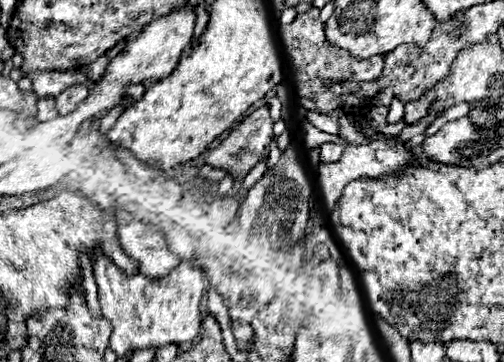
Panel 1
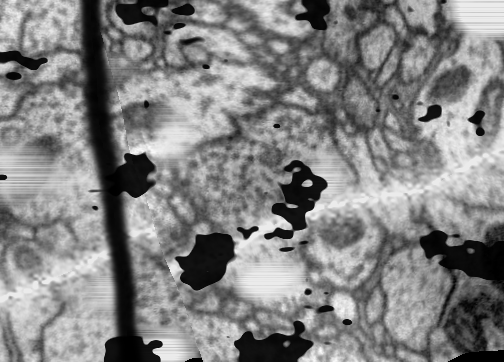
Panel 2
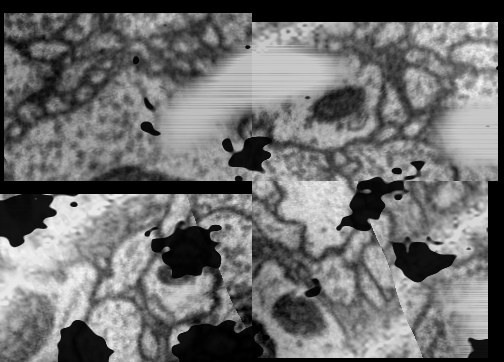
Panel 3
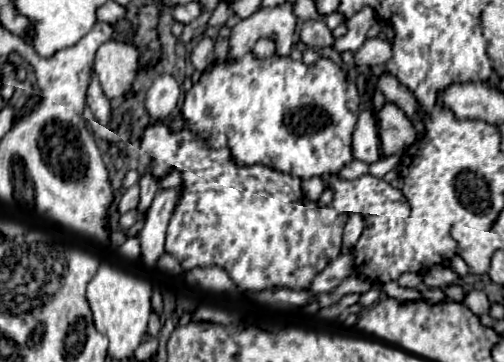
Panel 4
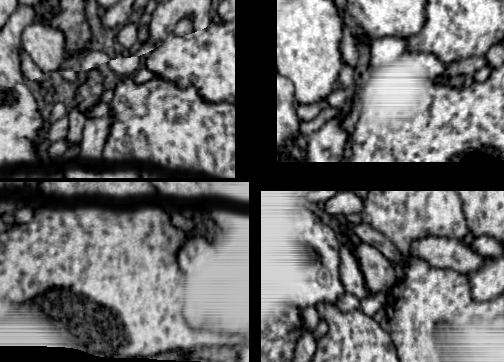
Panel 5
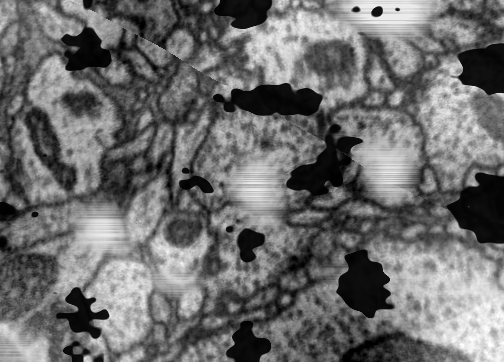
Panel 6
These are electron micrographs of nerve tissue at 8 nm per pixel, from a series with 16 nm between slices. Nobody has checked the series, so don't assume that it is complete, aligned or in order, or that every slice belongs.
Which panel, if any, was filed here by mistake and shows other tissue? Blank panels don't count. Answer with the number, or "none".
1

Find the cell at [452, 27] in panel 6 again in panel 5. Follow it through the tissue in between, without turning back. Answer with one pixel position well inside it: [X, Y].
[440, 254]

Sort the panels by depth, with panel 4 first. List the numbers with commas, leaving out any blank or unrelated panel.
4, 5, 3, 2, 6

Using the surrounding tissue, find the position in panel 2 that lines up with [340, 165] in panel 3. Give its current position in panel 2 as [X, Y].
[168, 181]

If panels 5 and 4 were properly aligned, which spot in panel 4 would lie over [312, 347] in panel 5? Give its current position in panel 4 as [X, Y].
[358, 228]

